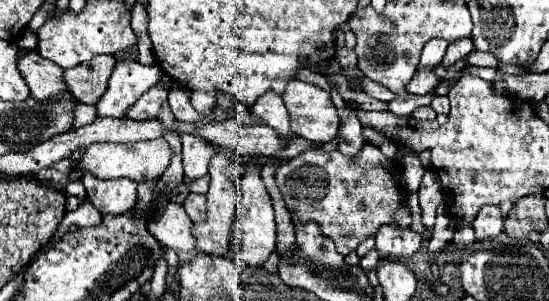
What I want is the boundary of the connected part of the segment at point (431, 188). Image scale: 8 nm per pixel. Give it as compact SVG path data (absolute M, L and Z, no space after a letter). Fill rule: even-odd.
M432 169L424 171L422 185L420 185L418 193L420 193L420 207L422 207L422 223L428 229L432 229L434 219L436 219L436 211L438 211L440 203L444 201L440 179L436 179L436 171L432 171Z

